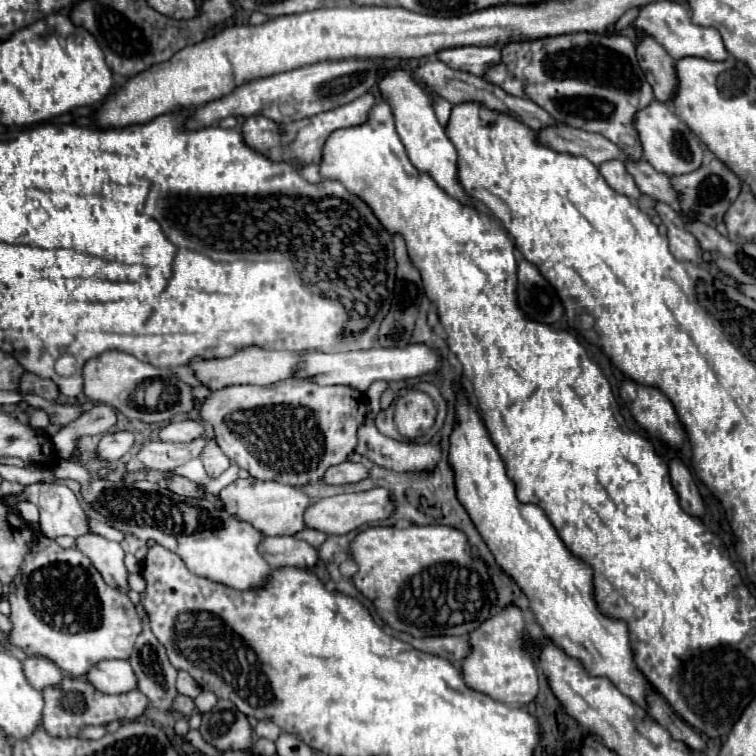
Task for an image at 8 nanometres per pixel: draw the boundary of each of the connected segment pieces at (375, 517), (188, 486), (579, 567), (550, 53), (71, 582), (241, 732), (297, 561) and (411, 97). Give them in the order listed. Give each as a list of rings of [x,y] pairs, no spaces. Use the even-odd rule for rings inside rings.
[[[378,487],[378,489],[362,491],[362,493],[334,495],[334,497],[320,499],[320,501],[310,505],[310,509],[306,511],[304,519],[306,519],[306,527],[324,531],[328,535],[346,535],[346,533],[358,529],[360,525],[388,519],[390,515],[394,515],[394,511],[396,511],[396,501],[392,501],[392,495],[388,493],[388,489]]]
[[[174,471],[166,473],[166,483],[168,483],[168,489],[172,489],[176,495],[182,495],[182,497],[196,497],[196,499],[200,499],[200,497],[206,495],[206,491],[198,483],[190,481],[190,479],[182,477],[182,475],[176,475]]]
[[[466,393],[458,399],[456,417],[458,425],[450,435],[450,465],[456,475],[456,493],[496,563],[528,595],[532,613],[550,641],[578,659],[592,677],[610,679],[620,693],[646,709],[646,697],[654,687],[636,667],[626,621],[600,613],[592,597],[592,567],[568,553],[568,547],[560,541],[560,535],[540,507],[524,505],[516,499],[514,483],[506,475],[504,461],[490,441],[480,413],[468,403]]]
[[[592,33],[554,35],[522,43],[510,41],[500,47],[500,53],[500,63],[482,75],[488,83],[494,83],[498,87],[504,87],[508,83],[522,83],[522,97],[534,101],[546,113],[552,113],[552,119],[556,123],[608,137],[614,145],[620,145],[620,149],[624,149],[626,161],[640,161],[644,157],[634,119],[636,113],[644,109],[644,105],[650,105],[654,101],[654,95],[644,77],[644,71],[638,65],[636,47],[628,37],[602,37]],[[518,59],[534,65],[532,69],[536,73],[532,75],[532,79],[536,81],[524,75]]]
[[[38,537],[36,545],[24,559],[24,565],[10,585],[8,593],[12,613],[10,621],[14,631],[10,643],[28,655],[46,657],[56,663],[70,677],[86,677],[92,665],[104,659],[128,659],[132,655],[136,637],[142,633],[142,621],[128,595],[104,583],[98,569],[78,549],[62,549],[56,541]]]
[[[220,699],[216,707],[202,715],[202,737],[220,751],[250,751],[252,727],[248,717],[232,705],[232,701]]]
[[[266,537],[266,541],[260,545],[260,553],[272,569],[310,569],[318,563],[318,549],[296,537]]]
[[[402,69],[392,71],[382,79],[380,81],[380,91],[388,99],[388,103],[392,105],[394,119],[396,119],[396,131],[398,131],[398,135],[400,135],[404,147],[406,147],[406,153],[408,153],[412,165],[416,169],[420,169],[422,173],[428,173],[450,197],[454,197],[462,205],[472,205],[470,197],[466,195],[464,187],[458,181],[458,153],[456,153],[456,147],[448,139],[446,131],[440,127],[440,123],[434,115],[434,107],[428,101],[426,91],[422,87],[418,87],[416,81]]]

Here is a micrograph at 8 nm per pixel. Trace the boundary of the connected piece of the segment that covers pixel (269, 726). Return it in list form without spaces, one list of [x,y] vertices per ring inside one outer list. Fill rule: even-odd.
[[[258,721],[258,725],[254,727],[254,733],[256,733],[258,737],[266,737],[266,739],[270,739],[270,741],[276,741],[278,735],[282,733],[282,729],[280,729],[274,721]]]

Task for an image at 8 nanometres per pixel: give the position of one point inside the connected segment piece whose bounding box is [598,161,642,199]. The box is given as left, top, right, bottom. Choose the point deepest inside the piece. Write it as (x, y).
(615, 172)

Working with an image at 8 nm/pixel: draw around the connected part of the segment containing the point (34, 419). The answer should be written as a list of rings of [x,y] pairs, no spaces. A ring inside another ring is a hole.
[[[34,411],[32,415],[30,415],[30,425],[34,427],[34,429],[44,429],[44,427],[48,427],[50,425],[50,415],[46,413],[46,411]]]

